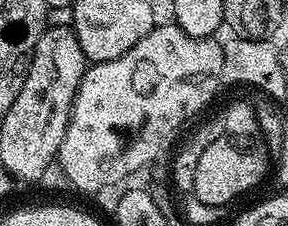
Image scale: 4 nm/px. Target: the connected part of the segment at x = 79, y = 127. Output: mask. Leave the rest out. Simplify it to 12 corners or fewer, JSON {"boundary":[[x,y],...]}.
{"boundary":[[159,22],[90,63],[57,166],[78,191],[146,167],[214,99],[217,38]]}

